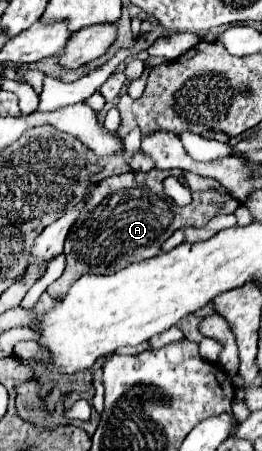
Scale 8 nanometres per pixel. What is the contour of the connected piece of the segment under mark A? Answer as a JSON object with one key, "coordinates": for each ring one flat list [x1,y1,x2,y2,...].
{"coordinates":[[152,169,148,173,124,173,104,179,96,193,92,193,88,207,76,221,76,227,68,233,68,239,64,243,66,253,66,269,60,279,56,279,46,291,54,299,62,299,72,283,86,273,100,273,108,275,112,271,118,271,120,267,126,267,128,263,136,259,154,257,160,253,162,243,180,227,202,227,208,219,216,215,228,215,234,213,240,203,222,191,202,191,192,193,192,203,186,207,178,207,168,199,162,191,162,181,168,175,176,175,182,179,182,171,160,171]]}

